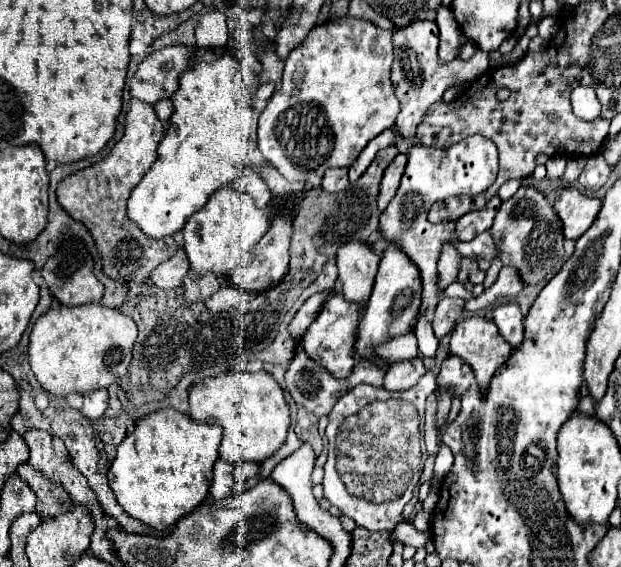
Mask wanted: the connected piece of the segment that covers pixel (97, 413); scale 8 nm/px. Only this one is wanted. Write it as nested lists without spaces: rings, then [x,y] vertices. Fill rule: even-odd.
[[[94,390],[94,392],[84,394],[84,406],[80,412],[90,420],[98,420],[106,408],[108,408],[108,392],[106,390]]]

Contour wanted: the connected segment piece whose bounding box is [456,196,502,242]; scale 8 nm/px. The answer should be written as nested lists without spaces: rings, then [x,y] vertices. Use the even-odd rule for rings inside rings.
[[[494,196],[482,210],[468,212],[466,216],[462,216],[456,222],[456,236],[458,236],[458,240],[468,242],[468,240],[474,240],[478,234],[490,230],[500,204],[502,204],[502,200],[498,196]]]

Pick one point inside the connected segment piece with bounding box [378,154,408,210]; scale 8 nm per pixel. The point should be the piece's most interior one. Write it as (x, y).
(394, 172)

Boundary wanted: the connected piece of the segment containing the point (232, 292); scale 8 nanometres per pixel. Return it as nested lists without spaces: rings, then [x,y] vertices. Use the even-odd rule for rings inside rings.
[[[226,284],[226,286],[220,286],[220,290],[214,292],[204,302],[204,306],[208,312],[226,312],[230,308],[244,304],[244,302],[248,302],[248,294],[240,292],[240,288],[234,288],[232,284]]]

